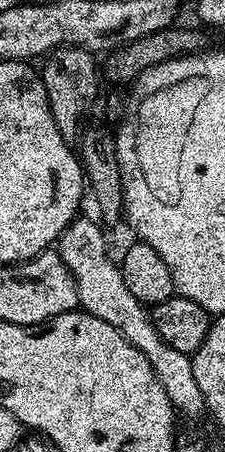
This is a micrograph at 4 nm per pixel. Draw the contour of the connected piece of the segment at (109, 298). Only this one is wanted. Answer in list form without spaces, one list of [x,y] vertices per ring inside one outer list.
[[[85,217],[73,219],[56,244],[58,255],[64,265],[68,265],[76,281],[78,307],[92,317],[100,317],[100,321],[108,321],[112,329],[119,331],[132,345],[136,345],[136,349],[140,349],[140,353],[144,353],[144,357],[148,357],[175,412],[182,414],[183,411],[190,419],[200,418],[204,415],[206,402],[200,393],[200,385],[196,385],[196,377],[192,374],[191,356],[180,353],[180,349],[172,349],[172,345],[168,345],[168,341],[164,341],[160,333],[156,333],[153,314],[148,310],[147,304],[136,301],[136,297],[128,293],[121,266],[108,257],[102,227],[95,220],[94,223]]]

